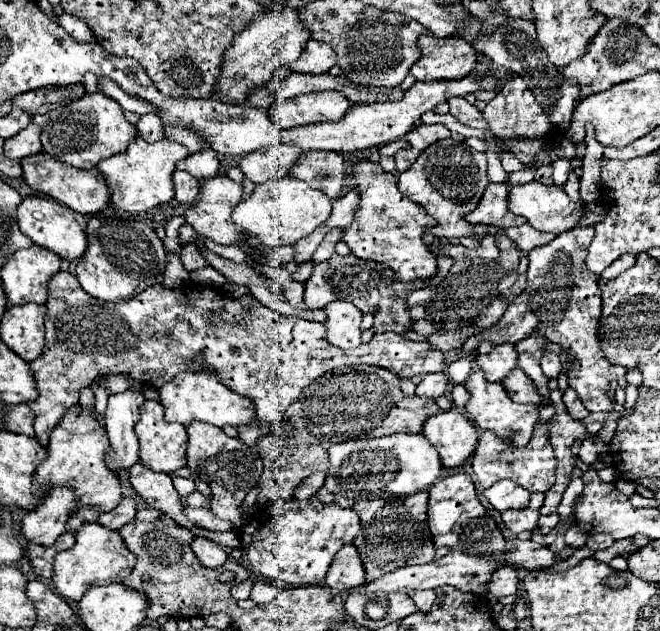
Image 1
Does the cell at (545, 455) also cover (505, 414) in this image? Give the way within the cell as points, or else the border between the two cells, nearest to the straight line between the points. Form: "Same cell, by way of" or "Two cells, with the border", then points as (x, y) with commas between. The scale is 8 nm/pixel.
Two cells, with the border (479, 430), (492, 430), (502, 439), (509, 439), (515, 446), (521, 447), (529, 443), (533, 435), (535, 422), (540, 420)

